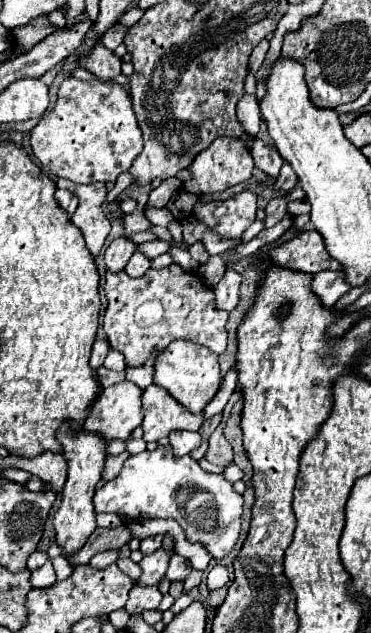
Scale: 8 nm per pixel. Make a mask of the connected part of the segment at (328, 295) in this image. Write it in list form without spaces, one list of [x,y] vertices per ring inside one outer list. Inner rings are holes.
[[[321,271],[313,275],[311,291],[321,301],[323,307],[333,307],[339,297],[343,297],[351,287],[345,283],[341,271]]]

